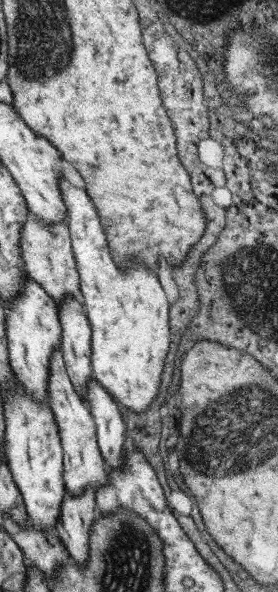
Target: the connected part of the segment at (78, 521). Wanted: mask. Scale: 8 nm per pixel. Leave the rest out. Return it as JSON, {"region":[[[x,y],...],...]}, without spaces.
{"region":[[[65,488],[61,512],[53,531],[63,543],[77,567],[86,567],[88,561],[88,534],[95,513],[94,490],[85,488],[80,495],[72,495]]]}

